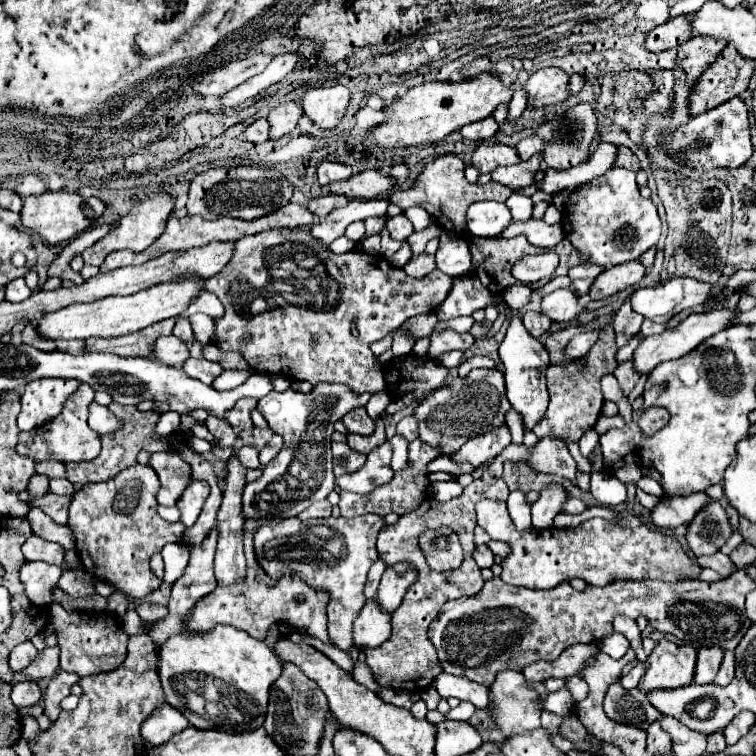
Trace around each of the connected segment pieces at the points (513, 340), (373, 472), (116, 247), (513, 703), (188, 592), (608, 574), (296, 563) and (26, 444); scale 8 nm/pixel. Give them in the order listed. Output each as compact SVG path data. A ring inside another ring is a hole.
M507 311L507 315L511 317L511 325L507 329L503 343L499 345L499 357L505 367L503 373L505 373L505 381L507 381L507 399L509 399L511 407L523 417L523 429L533 431L533 427L543 419L543 415L547 411L547 403L549 403L549 391L545 385L549 353L537 339L533 339L525 331L521 319L513 311Z
M385 441L381 447L373 449L367 455L367 463L359 471L339 477L337 485L341 489L353 491L357 495L369 495L373 489L377 489L393 479L389 461L391 461L391 445L389 445L389 441Z
M163 193L147 195L135 209L129 211L129 215L125 219L119 221L119 225L111 227L111 231L103 239L99 239L93 247L83 251L85 265L97 265L99 267L111 251L121 251L121 249L127 249L127 251L133 251L133 253L145 251L165 229L165 221L167 221L173 205L175 205L175 199L171 195L163 195Z
M501 671L491 685L489 709L497 717L501 729L509 735L529 733L539 727L541 703L535 701L537 691L527 687L523 673Z
M213 529L209 533L209 539L205 539L205 543L201 543L201 547L189 547L189 565L185 569L185 573L171 585L171 599L169 599L169 615L165 619L161 619L151 631L149 631L149 637L157 643L165 643L167 635L175 635L177 631L181 631L181 625L183 625L183 615L195 607L195 603L209 595L217 585L217 577L215 577L215 571L213 571L213 559L215 559L215 545L217 545L217 529Z
M483 499L475 509L479 525L489 533L489 537L507 541L511 545L509 557L505 557L501 563L501 579L515 587L551 589L573 577L581 577L583 581L599 587L605 587L615 579L657 579L675 583L679 581L681 573L699 573L699 565L687 557L687 553L669 533L655 529L651 531L629 511L621 513L621 523L611 523L595 517L575 529L529 529L525 533L519 533L509 517L505 501Z
M361 515L353 519L345 517L325 517L325 519L283 519L281 523L267 523L255 533L255 553L259 565L279 579L287 573L299 575L313 589L321 587L329 591L329 635L331 641L343 651L351 649L351 629L355 617L361 613L367 603L363 595L363 585L369 567L379 559L375 541L377 533L383 527L379 515ZM331 535L331 537L325 537Z
M81 383L79 389L67 397L61 413L55 419L51 419L49 423L41 425L41 427L35 427L27 433L19 433L17 453L31 459L33 463L41 463L41 461L59 461L59 463L93 461L101 451L101 439L87 425L91 401L93 401L93 389L85 387L85 383Z

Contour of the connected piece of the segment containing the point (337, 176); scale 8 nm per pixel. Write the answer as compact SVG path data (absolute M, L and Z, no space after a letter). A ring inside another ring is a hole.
M323 161L323 163L317 167L317 177L319 177L319 183L321 183L321 185L329 185L329 183L333 183L333 181L343 181L343 179L349 179L351 175L353 175L351 167L341 165L341 163Z

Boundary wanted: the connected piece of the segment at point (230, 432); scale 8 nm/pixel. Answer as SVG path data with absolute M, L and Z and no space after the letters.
M207 417L205 421L205 427L209 429L209 433L215 437L215 445L225 449L225 447L233 447L235 439L237 439L237 433L235 429L225 421L221 423L221 419L213 419L213 417Z

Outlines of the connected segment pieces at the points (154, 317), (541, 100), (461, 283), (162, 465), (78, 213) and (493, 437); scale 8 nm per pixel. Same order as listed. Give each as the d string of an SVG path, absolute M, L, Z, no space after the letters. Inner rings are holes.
M173 281L173 283L161 283L151 289L127 295L127 297L105 297L101 301L93 303L73 303L61 311L45 313L37 323L35 331L39 337L47 341L57 339L89 339L89 337L119 337L127 335L139 329L145 329L157 321L179 317L189 307L189 301L201 293L201 281Z
M539 69L525 83L527 91L527 109L539 109L547 105L557 105L565 101L571 93L567 89L569 75L561 69Z
M475 275L453 277L453 287L441 307L435 311L437 319L455 319L459 315L471 315L475 309L487 307L491 301L491 293Z
M173 451L153 453L149 465L157 471L161 481L161 489L157 495L159 505L175 507L177 499L183 495L185 487L191 481L191 465Z
M49 191L49 193L37 195L37 197L25 197L23 211L21 211L21 215L23 215L21 225L27 231L37 233L49 245L59 245L63 241L73 239L87 227L91 227L93 221L103 215L103 211L105 211L105 203L101 199L83 197L79 193L67 193L67 191L53 191L53 193Z
M499 427L497 431L485 433L477 439L469 439L457 453L449 455L449 459L459 463L459 465L471 463L473 467L479 467L479 465L485 465L485 463L493 461L509 443L511 443L509 429Z

